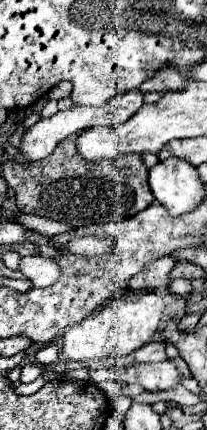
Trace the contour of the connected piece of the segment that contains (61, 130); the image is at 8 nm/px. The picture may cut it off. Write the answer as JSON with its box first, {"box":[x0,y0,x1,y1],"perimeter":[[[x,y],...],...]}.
{"box":[21,88,143,160],"perimeter":[[[131,88],[127,92],[121,92],[113,98],[109,98],[105,104],[101,106],[73,106],[71,110],[65,110],[65,112],[57,112],[55,116],[51,118],[41,118],[35,126],[31,126],[25,134],[23,134],[23,144],[21,144],[21,152],[29,158],[29,160],[43,160],[47,158],[55,146],[65,140],[67,136],[71,134],[77,134],[77,132],[83,132],[87,128],[93,128],[93,126],[117,126],[125,120],[129,120],[139,108],[143,106],[143,92],[139,88]]]}

